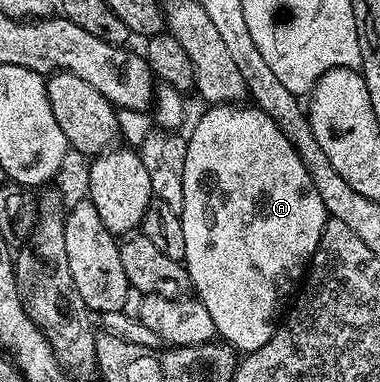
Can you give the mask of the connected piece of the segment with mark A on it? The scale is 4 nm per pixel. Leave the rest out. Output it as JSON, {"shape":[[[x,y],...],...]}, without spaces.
{"shape":[[[246,103],[215,104],[213,107],[207,108],[207,113],[195,123],[194,130],[191,131],[190,137],[188,136],[186,141],[184,199],[180,206],[180,216],[184,227],[184,264],[186,270],[190,272],[190,284],[193,292],[196,294],[197,300],[201,301],[202,306],[208,311],[208,315],[212,315],[212,323],[217,336],[225,344],[243,354],[256,352],[260,347],[264,347],[264,343],[268,343],[272,339],[288,302],[295,296],[300,282],[308,272],[310,262],[314,260],[314,253],[324,235],[328,216],[321,193],[317,191],[316,183],[309,174],[309,167],[301,161],[297,148],[290,141],[288,135],[265,111],[247,105]]]}

